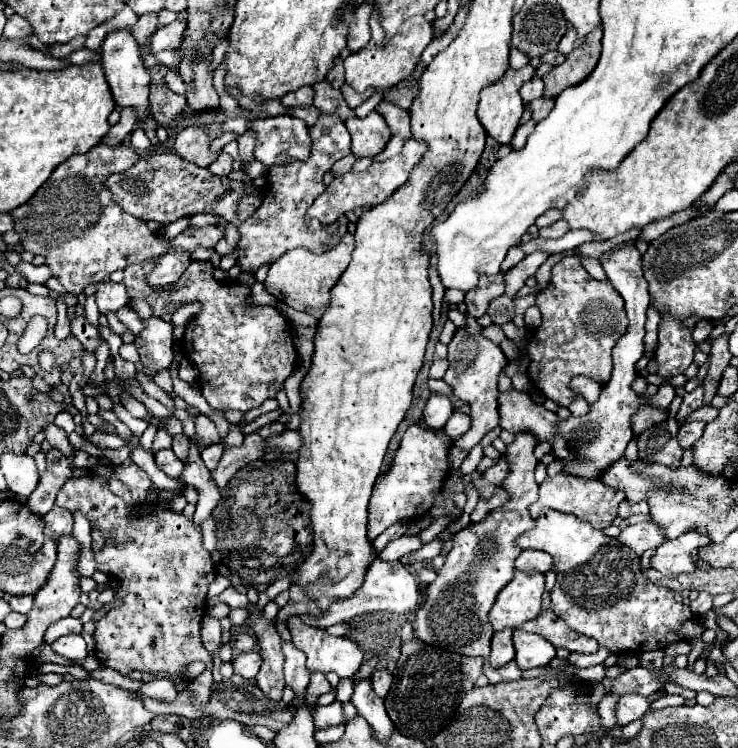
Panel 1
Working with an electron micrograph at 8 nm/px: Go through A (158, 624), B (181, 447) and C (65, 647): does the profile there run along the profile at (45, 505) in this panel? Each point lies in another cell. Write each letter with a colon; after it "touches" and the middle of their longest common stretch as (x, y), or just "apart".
A: touches (60, 490)
B: apart
C: apart

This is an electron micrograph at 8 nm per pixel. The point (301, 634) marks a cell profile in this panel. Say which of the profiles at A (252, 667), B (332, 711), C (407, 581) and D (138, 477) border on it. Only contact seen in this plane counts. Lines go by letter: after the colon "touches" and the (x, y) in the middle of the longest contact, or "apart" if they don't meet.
A: apart
B: apart
C: touches (310, 624)
D: apart

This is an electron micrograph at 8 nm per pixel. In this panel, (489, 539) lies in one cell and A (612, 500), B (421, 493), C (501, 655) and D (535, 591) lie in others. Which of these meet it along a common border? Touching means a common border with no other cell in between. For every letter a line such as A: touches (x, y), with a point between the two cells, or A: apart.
A: touches (533, 503)
B: apart
C: touches (490, 643)
D: touches (494, 601)

